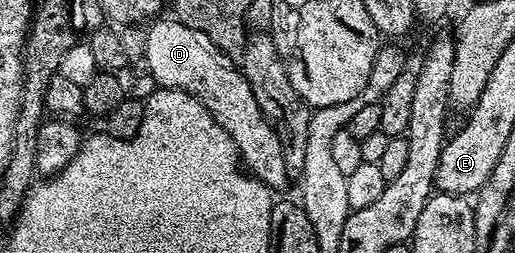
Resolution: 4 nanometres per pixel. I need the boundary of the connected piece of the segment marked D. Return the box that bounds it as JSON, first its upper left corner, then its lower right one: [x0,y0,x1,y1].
[142,19,290,191]

